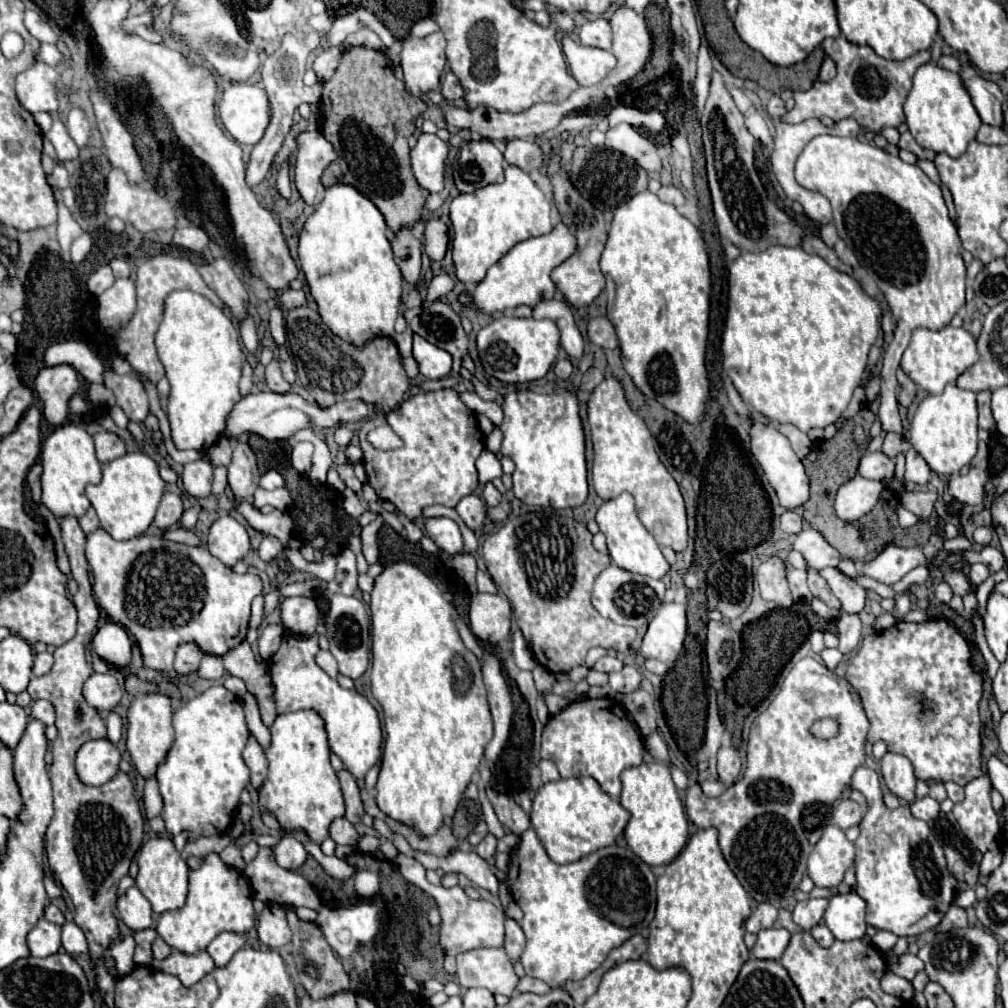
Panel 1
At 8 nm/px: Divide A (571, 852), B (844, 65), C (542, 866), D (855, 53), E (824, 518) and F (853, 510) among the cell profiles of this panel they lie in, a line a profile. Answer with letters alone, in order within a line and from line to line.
A
B D
C
E
F

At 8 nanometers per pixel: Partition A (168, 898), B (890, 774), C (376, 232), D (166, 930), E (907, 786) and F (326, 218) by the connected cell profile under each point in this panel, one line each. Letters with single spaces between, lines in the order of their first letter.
A
B E
C F
D

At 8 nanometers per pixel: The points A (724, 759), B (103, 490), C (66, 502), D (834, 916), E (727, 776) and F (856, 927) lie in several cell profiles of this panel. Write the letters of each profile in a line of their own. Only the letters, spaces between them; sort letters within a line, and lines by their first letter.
A E
B
C
D F

